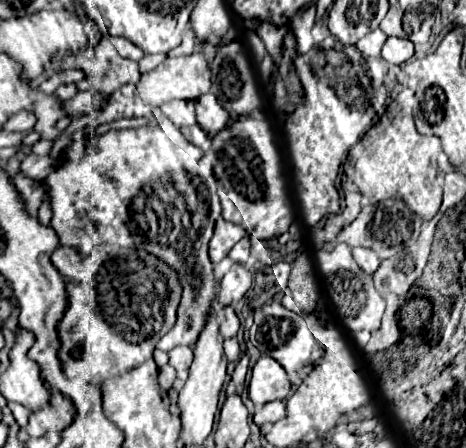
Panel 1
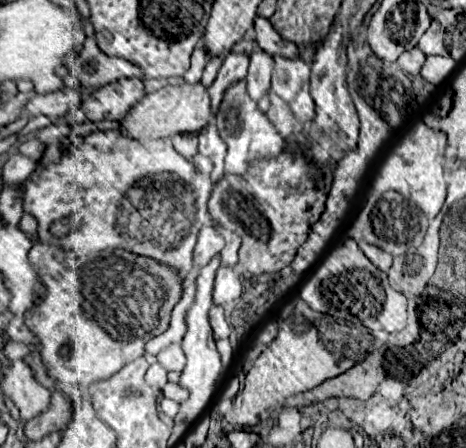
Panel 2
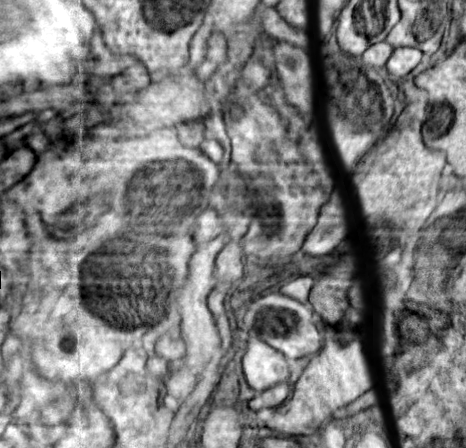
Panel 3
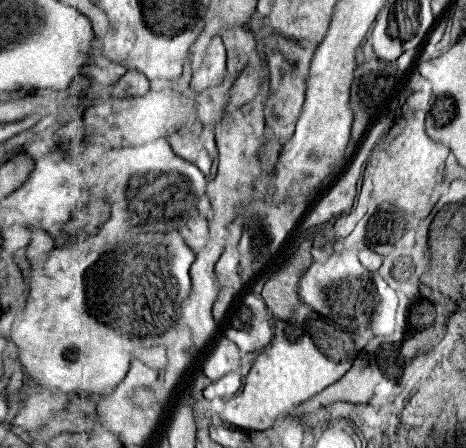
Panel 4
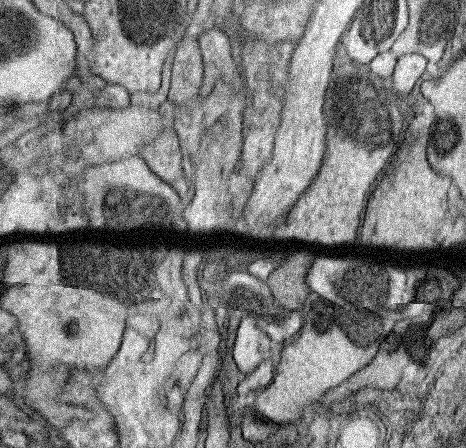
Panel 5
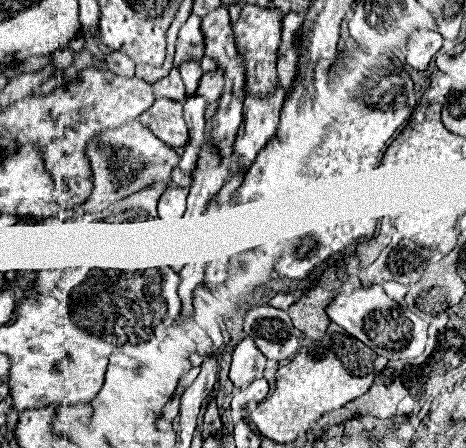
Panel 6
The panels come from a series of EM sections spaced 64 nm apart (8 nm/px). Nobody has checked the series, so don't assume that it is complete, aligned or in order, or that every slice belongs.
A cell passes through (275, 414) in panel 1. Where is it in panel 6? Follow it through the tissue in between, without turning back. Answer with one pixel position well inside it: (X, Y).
(257, 391)

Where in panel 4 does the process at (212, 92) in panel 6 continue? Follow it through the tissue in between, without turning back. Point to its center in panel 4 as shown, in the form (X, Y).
(245, 92)

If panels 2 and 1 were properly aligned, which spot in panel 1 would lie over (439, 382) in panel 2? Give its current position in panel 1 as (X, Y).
(407, 386)

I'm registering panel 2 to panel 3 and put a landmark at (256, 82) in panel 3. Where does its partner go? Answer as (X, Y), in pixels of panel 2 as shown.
(252, 97)

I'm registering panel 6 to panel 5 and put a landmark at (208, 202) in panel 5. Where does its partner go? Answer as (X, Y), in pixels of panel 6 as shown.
(212, 163)

